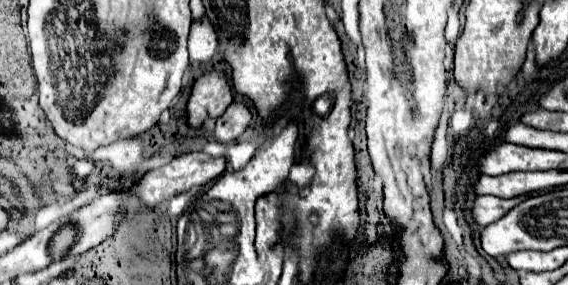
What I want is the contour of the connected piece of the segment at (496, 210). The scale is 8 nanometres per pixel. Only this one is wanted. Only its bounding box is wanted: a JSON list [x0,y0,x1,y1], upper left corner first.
[471,195,527,227]

